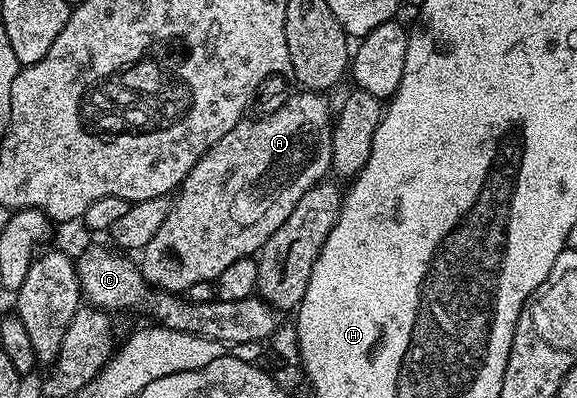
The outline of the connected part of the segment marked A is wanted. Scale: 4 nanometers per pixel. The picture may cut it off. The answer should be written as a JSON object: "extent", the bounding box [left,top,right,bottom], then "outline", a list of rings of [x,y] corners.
{"extent":[139,89,334,293],"outline":[[[304,89],[298,90],[298,92],[298,95],[291,96],[278,111],[273,111],[270,115],[263,116],[262,119],[242,118],[241,122],[235,125],[235,129],[231,129],[231,133],[219,137],[219,141],[215,141],[215,145],[211,145],[211,149],[207,149],[207,153],[201,155],[201,160],[193,166],[191,173],[187,173],[187,177],[175,192],[175,198],[172,200],[166,220],[140,252],[139,266],[150,287],[158,291],[185,293],[191,288],[191,285],[196,285],[199,282],[212,284],[219,277],[219,273],[223,273],[223,269],[227,269],[227,265],[246,257],[256,256],[260,252],[261,246],[271,237],[271,233],[275,233],[275,229],[279,229],[279,225],[283,225],[283,221],[287,221],[287,217],[291,217],[291,209],[295,209],[295,205],[299,205],[299,197],[303,197],[303,193],[307,193],[330,174],[334,112],[331,107],[329,111],[329,103],[325,100],[324,94]]]}

